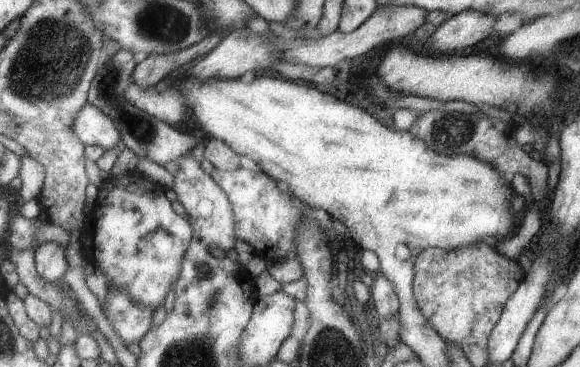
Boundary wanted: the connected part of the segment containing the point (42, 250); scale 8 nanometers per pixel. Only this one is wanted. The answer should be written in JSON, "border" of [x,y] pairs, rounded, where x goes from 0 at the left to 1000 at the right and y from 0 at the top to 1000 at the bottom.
{"border":[[[76,659],[60,695],[66,738],[88,768],[105,768],[112,738],[119,730],[116,684],[103,659]]]}

